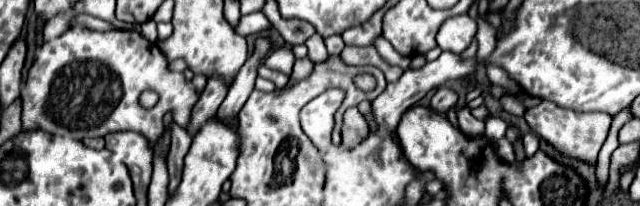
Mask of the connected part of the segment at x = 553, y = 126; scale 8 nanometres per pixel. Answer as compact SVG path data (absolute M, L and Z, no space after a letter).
M541 101L539 105L531 107L525 111L525 121L531 127L535 135L541 135L557 153L569 159L583 161L587 165L595 165L597 153L601 145L607 139L609 127L611 127L611 115L607 113L577 113L577 111L567 111L561 107L555 107L551 101Z

